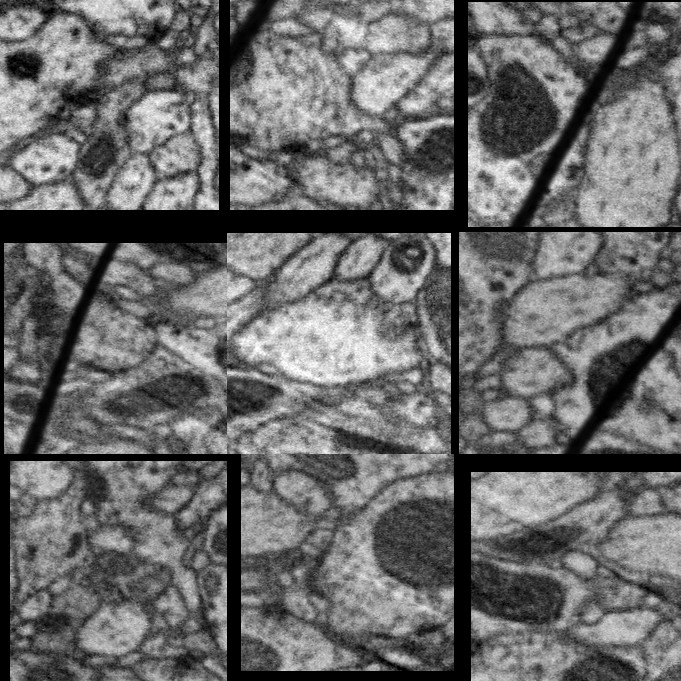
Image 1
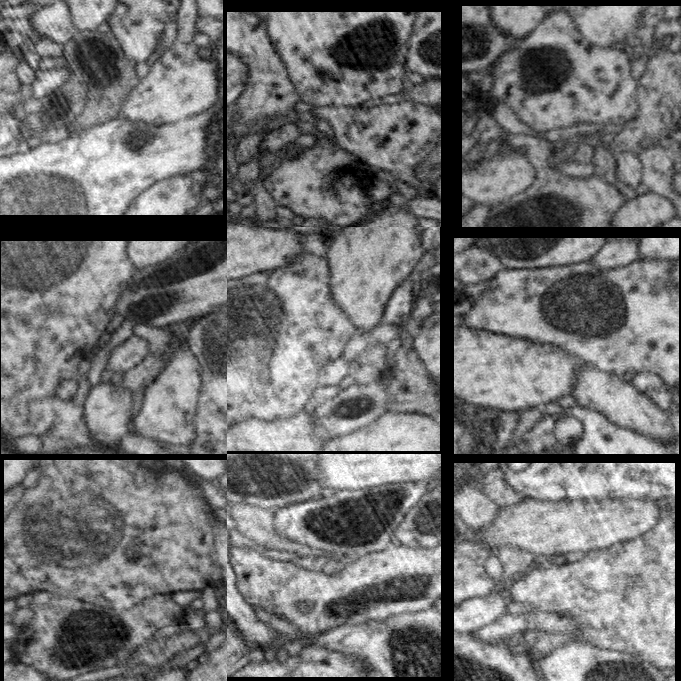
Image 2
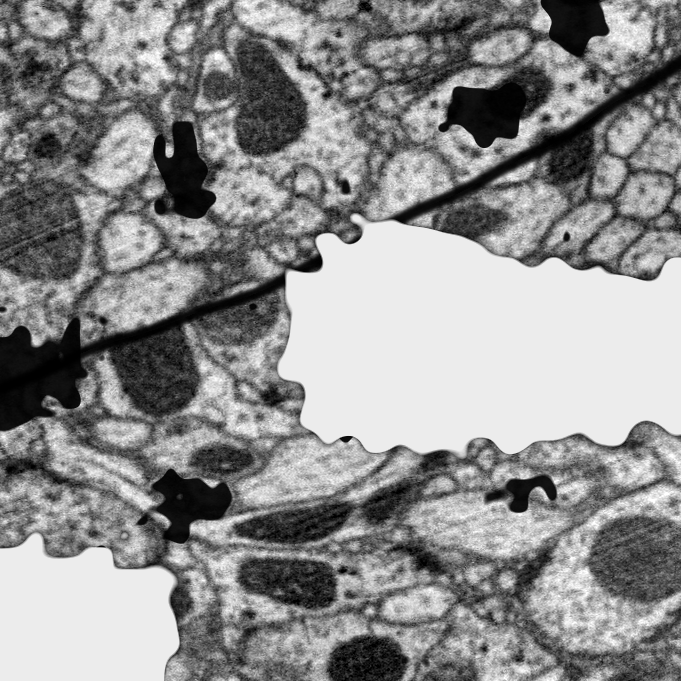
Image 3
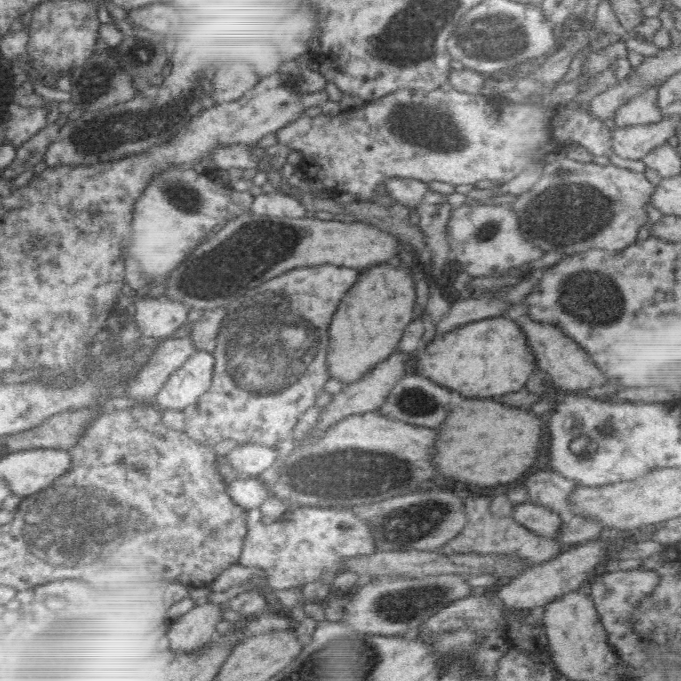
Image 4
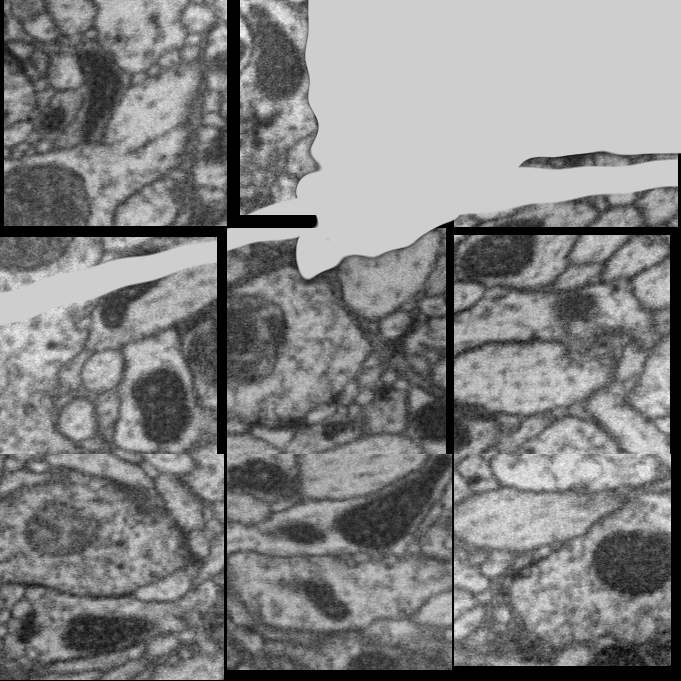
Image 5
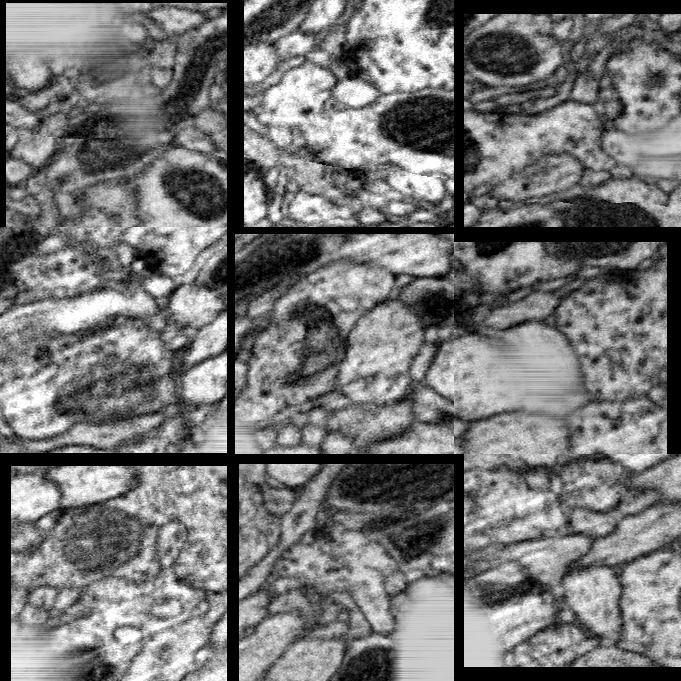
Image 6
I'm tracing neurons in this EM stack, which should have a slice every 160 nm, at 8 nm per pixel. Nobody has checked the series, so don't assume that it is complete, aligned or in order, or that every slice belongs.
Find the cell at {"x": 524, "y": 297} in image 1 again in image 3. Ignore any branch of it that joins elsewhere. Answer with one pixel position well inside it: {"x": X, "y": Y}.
{"x": 118, "y": 308}

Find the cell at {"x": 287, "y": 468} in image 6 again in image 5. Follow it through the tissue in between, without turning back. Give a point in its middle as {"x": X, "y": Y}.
{"x": 173, "y": 459}

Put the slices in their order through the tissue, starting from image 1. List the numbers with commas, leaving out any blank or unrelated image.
1, 3, 5, 2, 4, 6

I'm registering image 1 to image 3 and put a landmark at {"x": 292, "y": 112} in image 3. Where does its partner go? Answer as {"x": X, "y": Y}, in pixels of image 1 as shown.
{"x": 545, "y": 111}

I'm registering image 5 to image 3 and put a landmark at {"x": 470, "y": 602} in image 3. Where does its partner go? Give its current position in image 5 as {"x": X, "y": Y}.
{"x": 465, "y": 606}

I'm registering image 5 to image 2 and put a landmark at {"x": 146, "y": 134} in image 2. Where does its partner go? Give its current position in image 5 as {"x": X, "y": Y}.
{"x": 151, "y": 135}

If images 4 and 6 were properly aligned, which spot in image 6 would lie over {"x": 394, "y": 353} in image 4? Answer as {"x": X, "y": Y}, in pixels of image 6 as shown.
{"x": 415, "y": 360}

